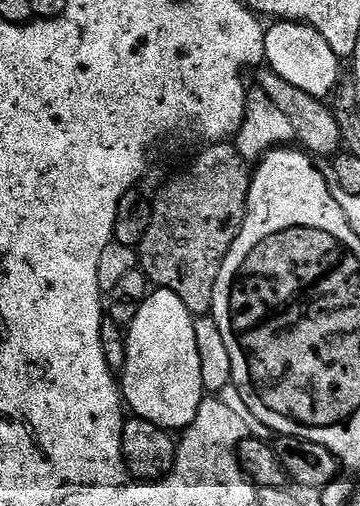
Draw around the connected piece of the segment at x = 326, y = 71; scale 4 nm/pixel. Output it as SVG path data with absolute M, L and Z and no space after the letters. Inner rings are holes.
M277 20L265 31L265 62L280 78L295 88L322 100L328 99L342 81L342 59L331 52L331 44L304 22Z

